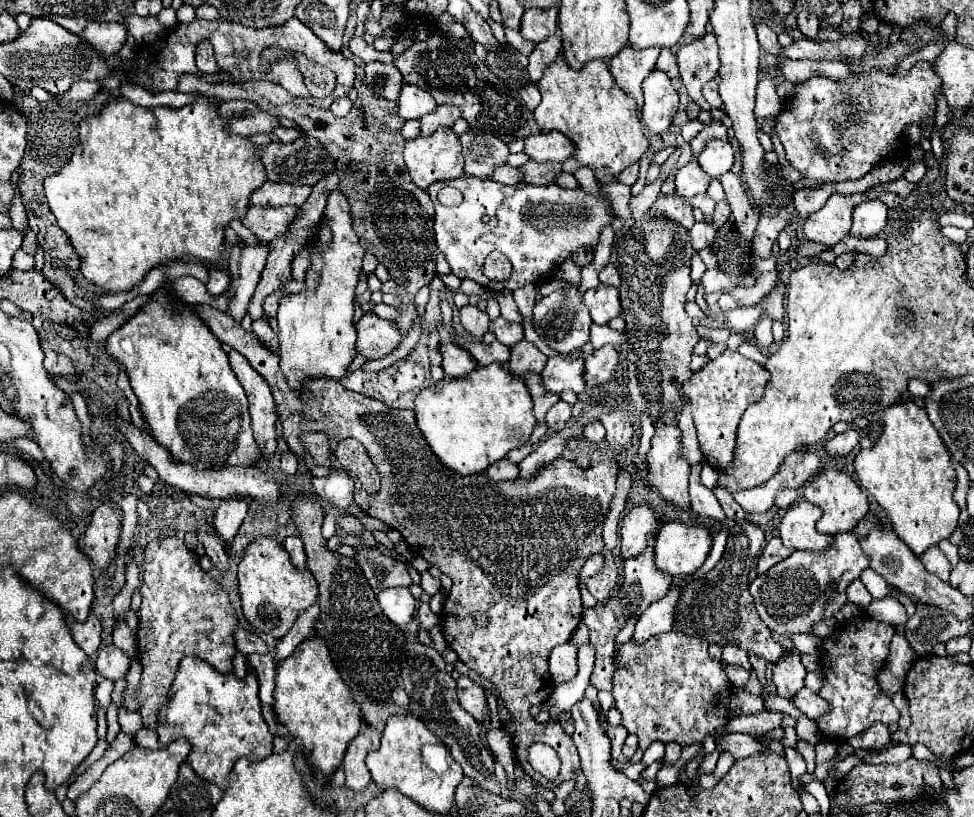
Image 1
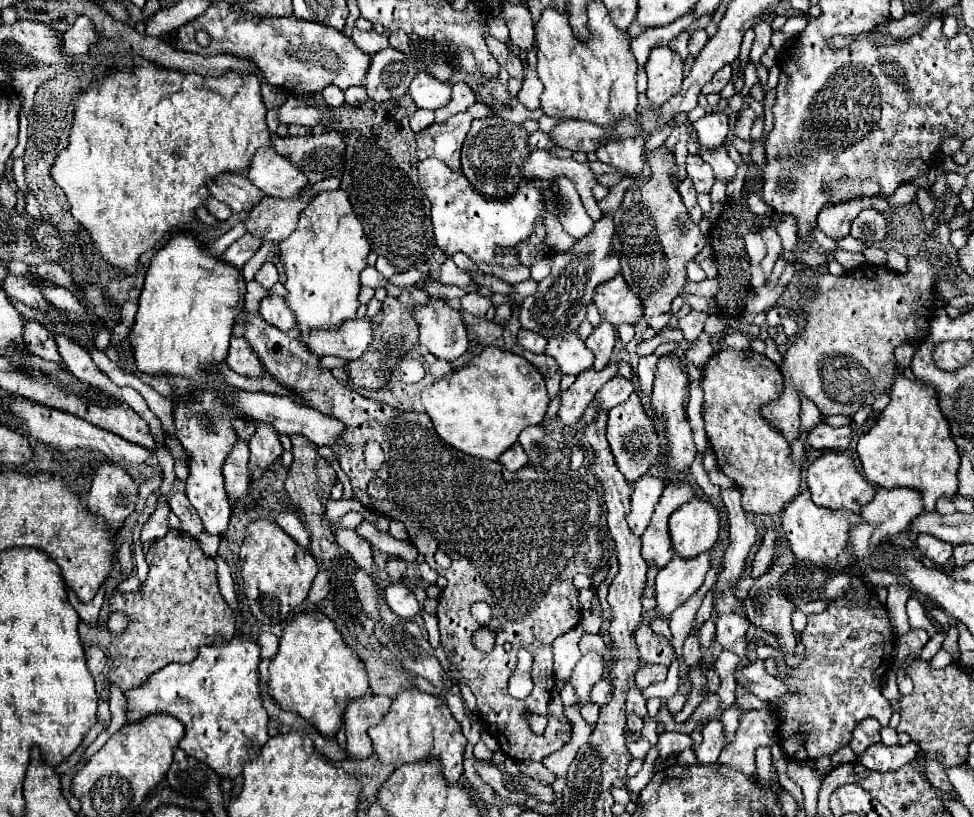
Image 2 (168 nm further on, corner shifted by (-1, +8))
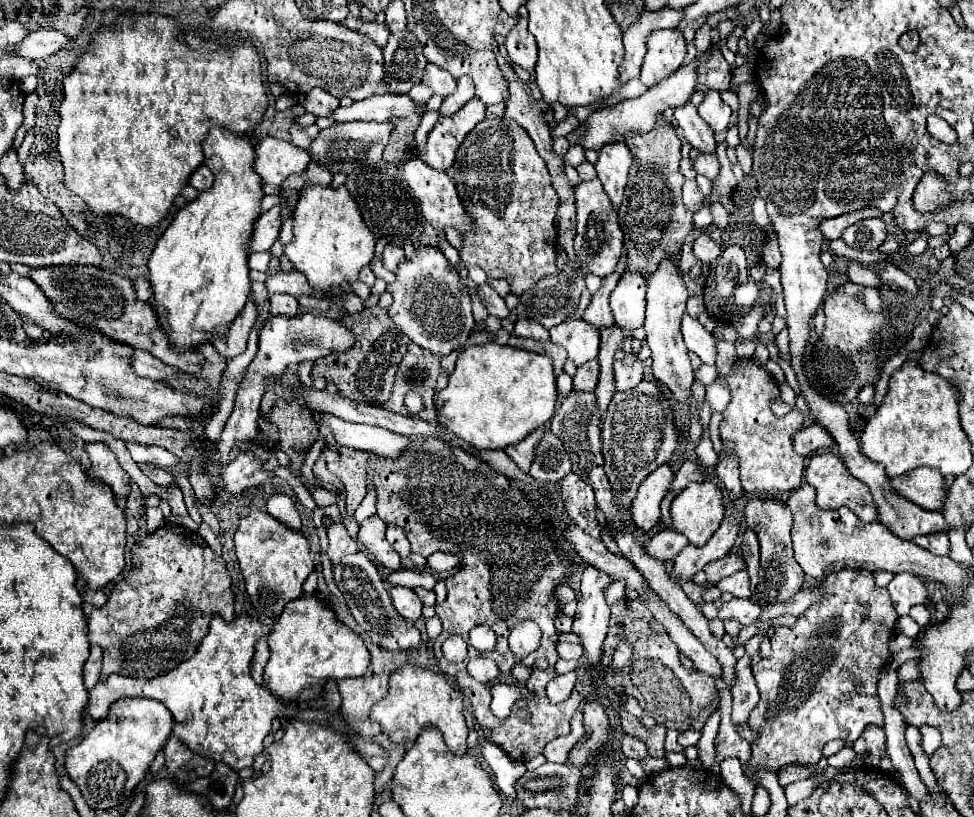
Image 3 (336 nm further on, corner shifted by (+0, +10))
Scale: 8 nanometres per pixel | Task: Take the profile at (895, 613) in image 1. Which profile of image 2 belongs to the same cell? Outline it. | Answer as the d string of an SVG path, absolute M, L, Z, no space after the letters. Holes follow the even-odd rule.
M911 597L911 599L907 601L907 617L909 617L911 629L925 629L925 631L929 631L929 633L933 635L935 629L933 629L933 625L931 625L929 617L925 615L923 605L921 605L915 597Z

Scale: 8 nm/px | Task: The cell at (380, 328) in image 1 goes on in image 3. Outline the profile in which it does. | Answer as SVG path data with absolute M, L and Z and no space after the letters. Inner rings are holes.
M304 313L286 319L284 315L280 317L270 317L266 325L260 331L260 343L258 343L258 355L250 363L244 381L240 383L240 389L236 393L234 401L234 411L230 419L224 425L222 439L216 443L218 457L222 461L232 461L234 451L240 443L248 443L254 439L258 433L258 417L260 417L260 399L266 391L266 383L270 377L280 377L288 365L296 365L302 361L316 361L320 357L326 357L330 353L344 353L356 345L356 335L346 329L340 321L328 319L328 317L318 317L314 313Z

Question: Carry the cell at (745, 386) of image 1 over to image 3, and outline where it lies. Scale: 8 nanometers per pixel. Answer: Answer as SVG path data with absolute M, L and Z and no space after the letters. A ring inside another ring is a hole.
M738 357L724 383L730 389L730 403L720 423L720 439L738 455L744 491L748 495L764 495L764 499L796 491L802 485L804 457L792 449L792 437L804 425L802 413L794 409L782 419L772 415L770 403L780 397L780 389L776 379L754 357Z

